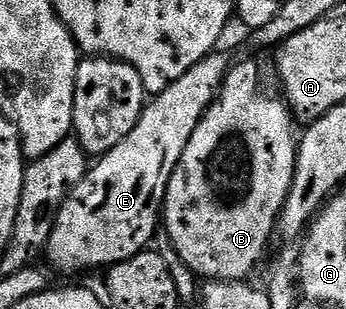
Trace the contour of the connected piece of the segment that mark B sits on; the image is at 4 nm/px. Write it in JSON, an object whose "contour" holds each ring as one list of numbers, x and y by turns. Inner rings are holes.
{"contour":[[242,62,231,65,230,72,222,81,222,89,219,90,214,103,206,110,202,117,202,122,192,132,192,140,184,148,184,156,176,164,176,172,172,172,170,183,166,189,166,204,164,207,164,231,171,238,176,252,180,254,180,259,184,260,192,273,199,279,211,282,240,282,249,279,249,274,262,262,262,257,266,254,266,249,270,246,270,237,273,239,276,234,278,217,286,203,286,197,290,191,290,185,294,179,294,161,298,158,296,149,296,134,294,138,293,126,296,126,292,111,285,101,277,93,270,94,266,87,266,82,262,79,262,70,254,62]]}

